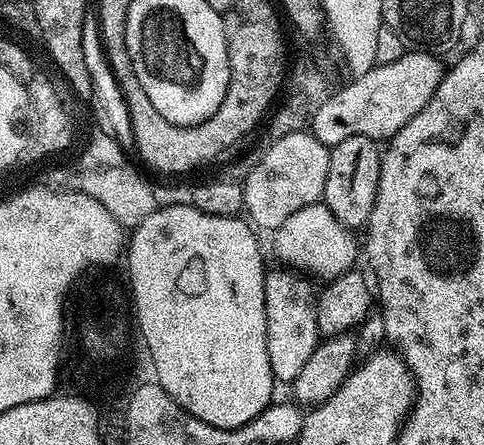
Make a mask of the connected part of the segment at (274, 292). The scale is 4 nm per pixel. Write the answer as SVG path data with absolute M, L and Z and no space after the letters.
M291 270L281 271L268 271L263 278L267 311L267 357L271 363L272 377L276 381L290 382L301 372L301 366L309 362L309 354L313 354L321 337L315 313L316 293L311 293L302 275Z

